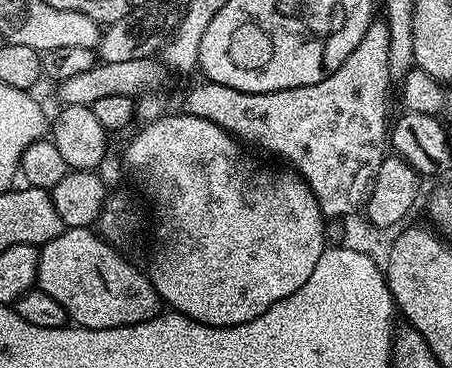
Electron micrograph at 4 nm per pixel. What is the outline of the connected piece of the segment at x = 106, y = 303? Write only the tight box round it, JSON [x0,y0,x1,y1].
[37,227,160,330]

